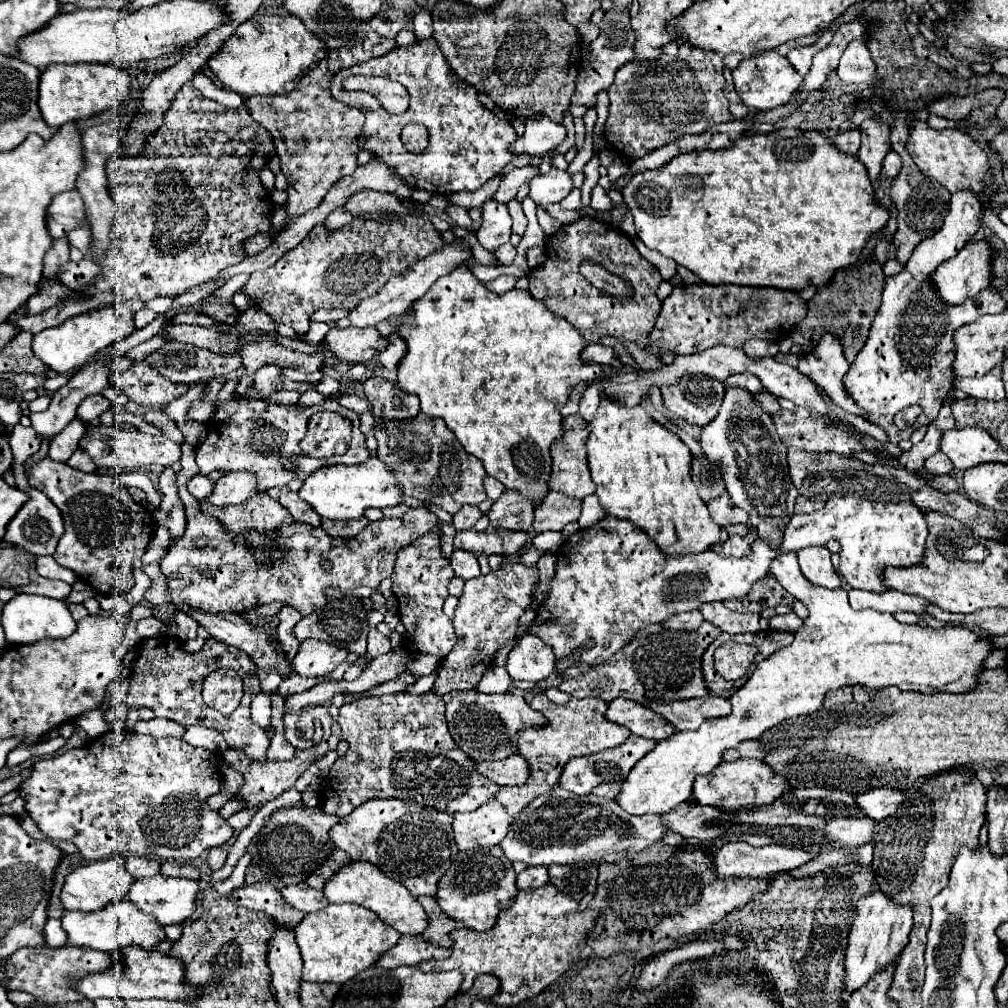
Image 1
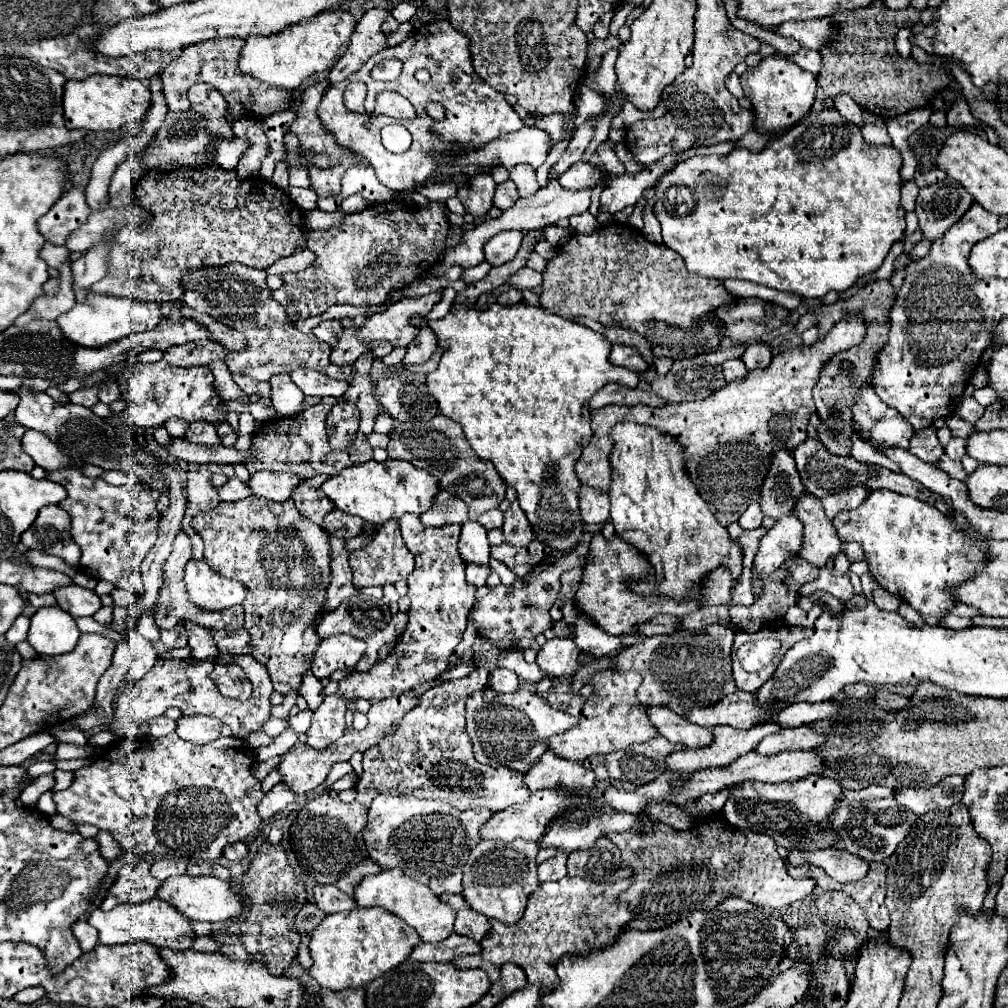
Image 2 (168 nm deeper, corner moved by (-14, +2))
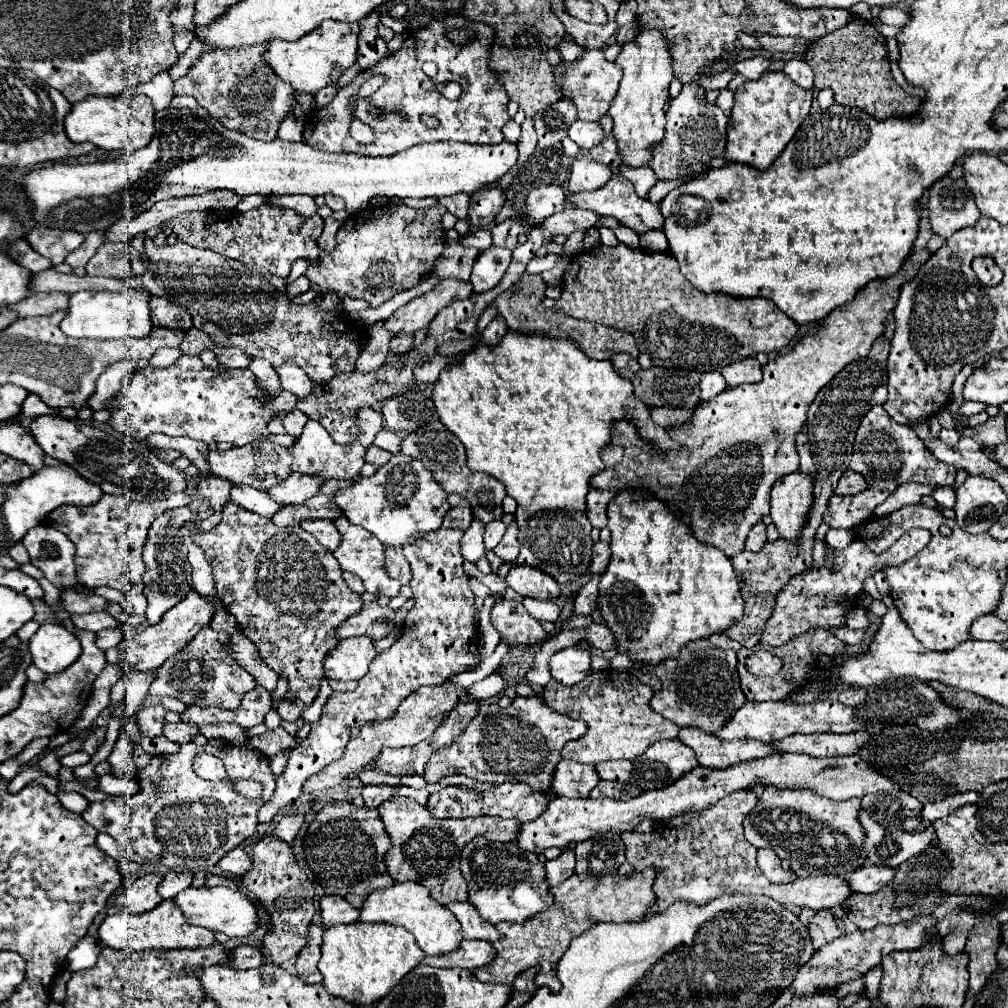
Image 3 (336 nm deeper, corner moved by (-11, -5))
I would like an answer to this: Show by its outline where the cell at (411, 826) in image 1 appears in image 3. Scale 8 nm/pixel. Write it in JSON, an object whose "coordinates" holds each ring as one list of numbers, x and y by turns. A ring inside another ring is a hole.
{"coordinates":[[393,797,379,805,379,815,385,823,385,831,391,837,393,849,387,855,387,873,399,881,415,881,425,885,433,899,441,905,453,903,453,901,467,901,467,883,461,877,459,871,459,859,457,855,469,843,473,837,485,833,485,837,491,837,491,841,509,843,515,841,521,823,517,819,503,819,503,817,491,817,491,815,477,815,467,819,437,819,419,805,413,799,407,797]]}

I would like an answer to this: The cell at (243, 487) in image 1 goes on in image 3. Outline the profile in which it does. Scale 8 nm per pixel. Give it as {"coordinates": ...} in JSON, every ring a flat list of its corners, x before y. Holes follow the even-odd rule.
{"coordinates":[[291,473,283,483,279,483,277,487,269,489,267,493,283,505,301,505,307,499,311,499,313,495,317,495,317,491,321,489,321,485,325,483,325,479,317,479,311,475,301,475,301,473]]}

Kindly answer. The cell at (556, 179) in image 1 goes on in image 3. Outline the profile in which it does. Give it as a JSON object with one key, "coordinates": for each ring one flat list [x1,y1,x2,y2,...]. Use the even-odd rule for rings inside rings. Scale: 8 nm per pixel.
{"coordinates":[[575,159,571,165,571,175,569,175,569,191,581,193,581,191,595,191,601,189,609,179,613,171,605,167,603,163,591,161,591,159]]}

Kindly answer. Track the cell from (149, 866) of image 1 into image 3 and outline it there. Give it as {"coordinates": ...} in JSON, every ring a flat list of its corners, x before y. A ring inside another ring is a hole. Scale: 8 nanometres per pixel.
{"coordinates":[[171,871,165,875,163,883,157,887,159,895,163,899,173,899,177,893,185,891,193,881,193,873,191,871,185,871,185,873,177,873,177,871]]}

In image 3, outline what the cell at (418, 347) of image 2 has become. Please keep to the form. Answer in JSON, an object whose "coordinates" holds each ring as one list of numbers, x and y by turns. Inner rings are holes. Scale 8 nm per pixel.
{"coordinates":[[435,355,431,359,427,359,421,367,415,369,415,379,423,381,423,383,435,383,439,379,441,369,445,369,447,365,455,363,451,357,443,357,443,355]]}

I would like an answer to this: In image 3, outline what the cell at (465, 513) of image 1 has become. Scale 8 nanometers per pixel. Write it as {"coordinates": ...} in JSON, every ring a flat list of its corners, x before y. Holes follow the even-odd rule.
{"coordinates":[[493,521,493,523,487,523,485,525,485,547,487,549,493,549,505,535,505,529,507,525,503,521]]}

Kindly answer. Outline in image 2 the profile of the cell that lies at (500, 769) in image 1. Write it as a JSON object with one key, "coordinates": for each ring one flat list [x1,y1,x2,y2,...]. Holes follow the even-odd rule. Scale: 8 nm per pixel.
{"coordinates":[[550,750,544,752,536,764,524,772,524,782,530,792,556,790,556,788,592,788,596,776,572,760,562,760]]}

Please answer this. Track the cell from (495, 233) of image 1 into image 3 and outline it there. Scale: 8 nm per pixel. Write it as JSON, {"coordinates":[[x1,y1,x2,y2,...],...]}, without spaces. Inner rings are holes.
{"coordinates":[[489,247,487,251,483,251,475,261,475,267,471,273,471,283,475,287,475,293,483,293,497,287,509,263,511,263,511,253,507,249]]}

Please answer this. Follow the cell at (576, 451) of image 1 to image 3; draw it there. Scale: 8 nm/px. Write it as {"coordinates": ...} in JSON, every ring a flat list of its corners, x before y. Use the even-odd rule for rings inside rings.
{"coordinates":[[915,249,901,271,897,275,891,275,887,279,879,279,863,287,851,303,845,307,833,309,815,331,809,331,793,351,787,355,771,359,763,367,763,381,753,385,739,385,733,389,721,391,717,397,713,397,707,403,701,403,695,409,695,415,691,423,679,427,679,429,667,429,667,433,683,445,683,449,659,453,653,451,649,445,645,445,635,427,631,423,619,421,613,431,611,447,607,445,603,449,603,463,605,471,593,477,591,487,593,489,607,489,607,491,621,491,621,489,645,489,651,491,657,499,677,501,685,513,691,517,691,527,701,543,719,547,729,559,745,549,745,539,753,523,761,521,769,513,769,491,773,483,783,477,785,473,793,473,799,467,799,455,795,451,795,435,801,431,807,409,817,397,817,393,853,359,867,357,873,341,885,333,885,317,895,309,895,303,899,299,901,285,909,279,917,277,917,271,923,263,927,263,931,257,931,251,927,249]]}

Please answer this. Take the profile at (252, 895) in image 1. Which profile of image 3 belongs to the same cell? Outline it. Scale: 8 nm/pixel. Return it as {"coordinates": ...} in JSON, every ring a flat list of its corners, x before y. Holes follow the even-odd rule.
{"coordinates":[[309,925,309,943,307,947,299,953,295,969,297,969,297,977,305,983,321,983,321,971,317,969,319,957,321,957,321,935,323,929,317,925]]}

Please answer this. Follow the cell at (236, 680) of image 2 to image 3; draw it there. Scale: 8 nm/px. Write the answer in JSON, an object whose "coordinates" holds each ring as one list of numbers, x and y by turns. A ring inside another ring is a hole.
{"coordinates":[[211,627,201,629,189,645,177,655,169,657,167,663,159,667,157,679,149,687,149,695,153,697,175,697,185,705,199,707,221,707,221,709,237,709,247,691,255,689,255,677,247,673,231,655,225,651,225,645,231,641,229,633,217,633]]}

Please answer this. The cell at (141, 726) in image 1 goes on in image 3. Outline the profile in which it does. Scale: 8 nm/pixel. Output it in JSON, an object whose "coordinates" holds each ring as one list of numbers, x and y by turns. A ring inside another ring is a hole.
{"coordinates":[[151,705,151,707,141,709,137,713,139,731,147,737,159,737,163,721,165,721,165,713,167,713,167,709,161,707,161,705]]}

